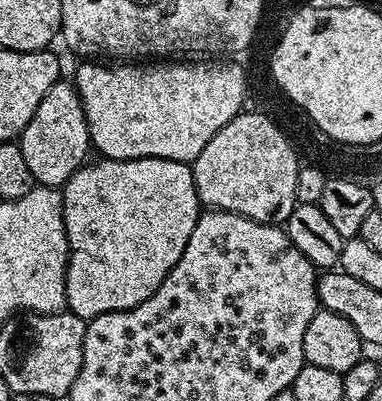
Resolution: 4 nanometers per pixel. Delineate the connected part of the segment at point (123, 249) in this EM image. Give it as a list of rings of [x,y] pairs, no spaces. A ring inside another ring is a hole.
[[[142,157],[132,161],[95,159],[84,164],[61,187],[65,235],[69,243],[65,275],[66,308],[84,319],[125,311],[145,303],[157,287],[173,271],[201,212],[195,180],[186,161]]]

